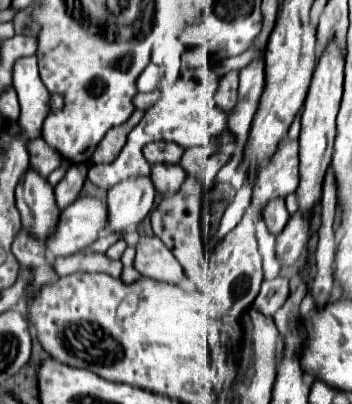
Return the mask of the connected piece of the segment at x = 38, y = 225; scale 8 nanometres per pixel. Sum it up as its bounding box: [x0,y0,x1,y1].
[16,167,58,239]

